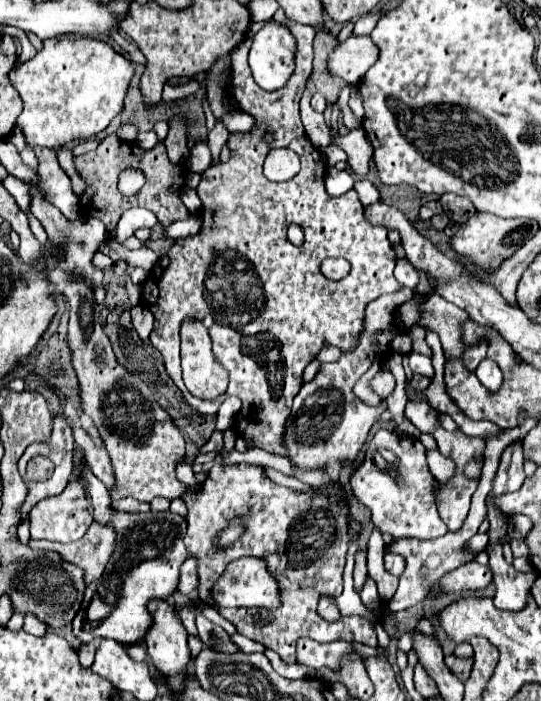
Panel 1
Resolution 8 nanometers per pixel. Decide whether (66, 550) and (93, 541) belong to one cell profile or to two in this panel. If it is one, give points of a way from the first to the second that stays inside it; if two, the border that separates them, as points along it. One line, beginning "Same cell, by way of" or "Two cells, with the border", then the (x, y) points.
Same cell, by way of (80, 543)

